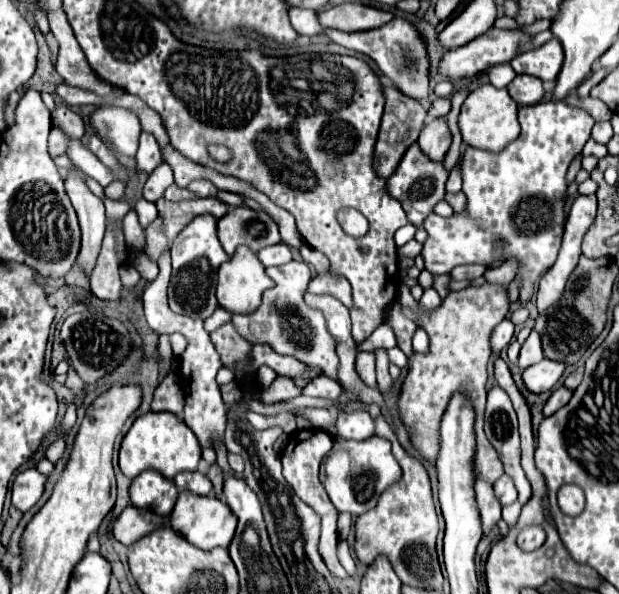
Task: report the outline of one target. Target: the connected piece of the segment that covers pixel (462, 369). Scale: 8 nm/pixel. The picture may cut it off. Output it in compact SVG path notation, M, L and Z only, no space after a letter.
M400 285L398 289L398 301L400 305L408 307L410 311L418 313L418 327L422 327L428 333L430 347L426 353L412 353L408 359L408 373L402 381L402 389L398 395L398 409L400 409L400 421L410 431L410 441L414 449L420 451L422 459L434 463L438 449L440 449L440 421L442 415L452 399L452 393L462 393L468 401L472 401L472 407L476 411L476 455L474 455L474 467L476 467L476 479L484 479L488 483L496 483L498 477L504 475L504 469L500 465L500 459L496 457L496 451L492 445L488 445L488 439L484 437L482 425L484 425L484 405L486 405L486 365L490 359L490 333L492 329L506 319L510 305L506 297L504 285L482 285L482 287L468 287L456 293L450 293L438 309L430 313L422 313L418 307L418 301L414 301L410 287Z

